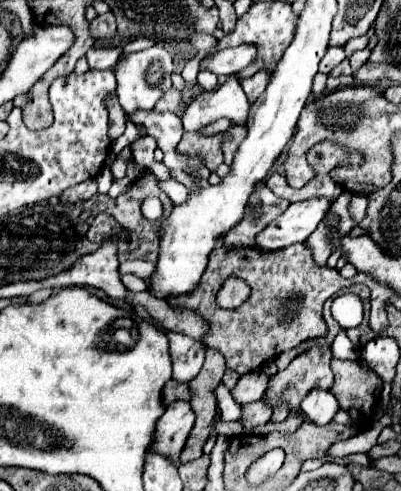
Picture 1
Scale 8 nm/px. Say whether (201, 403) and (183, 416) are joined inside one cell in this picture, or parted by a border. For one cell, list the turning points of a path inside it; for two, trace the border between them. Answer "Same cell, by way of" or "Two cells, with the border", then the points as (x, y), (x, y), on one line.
Two cells, with the border (181, 464), (180, 457), (184, 447), (187, 445), (188, 437), (191, 437), (191, 432), (196, 422), (196, 414), (190, 402)

